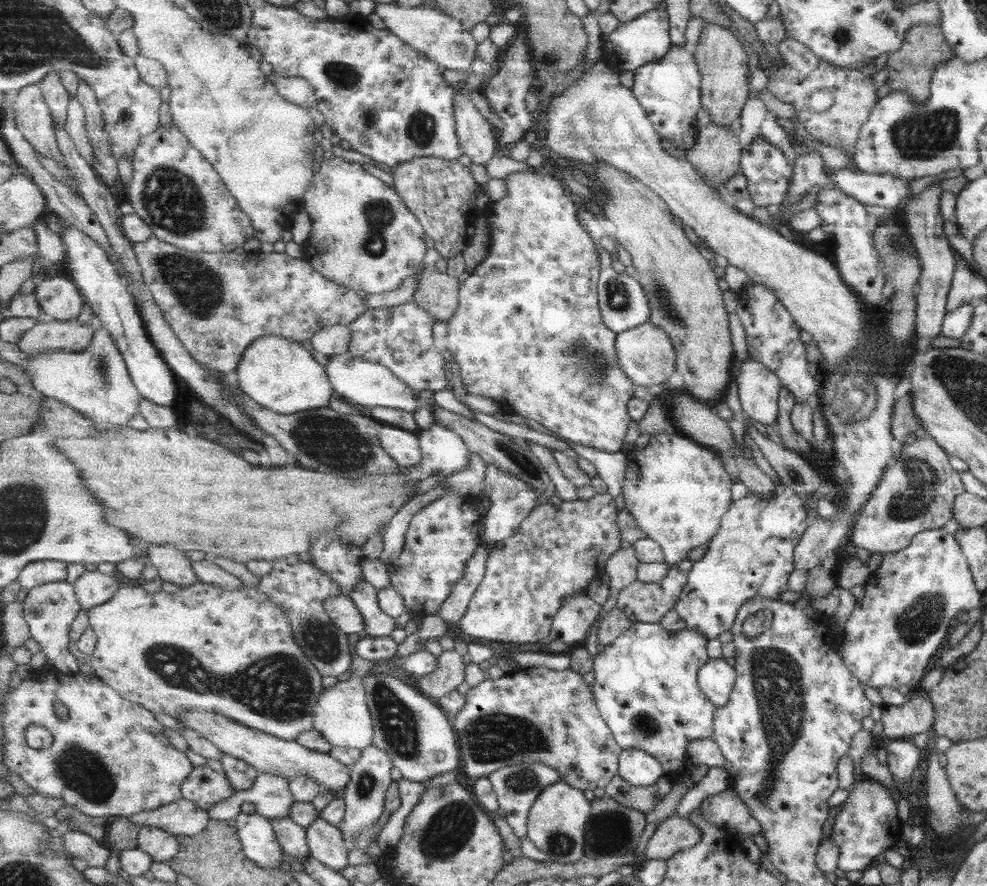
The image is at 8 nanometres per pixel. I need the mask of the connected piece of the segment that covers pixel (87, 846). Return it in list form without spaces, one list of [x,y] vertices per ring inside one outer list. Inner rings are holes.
[[[69,830],[63,838],[70,854],[85,860],[88,866],[105,867],[113,853],[101,846],[96,838],[79,830]]]

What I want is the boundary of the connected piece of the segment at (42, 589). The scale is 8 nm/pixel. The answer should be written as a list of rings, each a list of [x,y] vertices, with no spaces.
[[[67,581],[50,582],[32,588],[24,600],[24,617],[30,626],[32,638],[38,642],[47,658],[47,664],[71,675],[79,675],[79,664],[69,650],[71,625],[82,609],[74,584]]]

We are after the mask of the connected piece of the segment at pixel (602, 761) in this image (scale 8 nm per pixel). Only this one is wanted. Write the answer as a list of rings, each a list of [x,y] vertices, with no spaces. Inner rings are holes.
[[[546,667],[513,668],[497,680],[486,679],[466,694],[463,710],[452,718],[459,752],[470,781],[488,777],[506,766],[544,762],[561,773],[562,780],[583,790],[604,789],[619,775],[620,756],[624,752],[598,710],[594,691],[585,684],[582,673],[557,671]]]

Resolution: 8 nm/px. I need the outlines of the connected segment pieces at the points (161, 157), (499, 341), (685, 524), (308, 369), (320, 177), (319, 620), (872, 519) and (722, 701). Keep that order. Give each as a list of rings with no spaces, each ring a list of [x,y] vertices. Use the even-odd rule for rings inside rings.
[[[175,123],[168,126],[160,125],[160,127],[153,133],[147,134],[142,138],[140,145],[137,147],[134,158],[132,159],[132,179],[128,190],[130,205],[134,208],[135,213],[143,218],[144,222],[149,224],[151,231],[155,238],[163,240],[165,242],[174,244],[177,248],[184,248],[189,252],[232,252],[235,248],[241,248],[245,242],[251,239],[255,239],[258,230],[255,229],[254,222],[247,213],[245,213],[239,202],[235,199],[233,193],[227,189],[227,185],[223,182],[222,176],[218,173],[218,169],[210,163],[209,160],[203,156],[203,153],[195,148],[195,145],[191,144],[188,136],[180,129]]]
[[[544,169],[525,172],[514,172],[506,178],[509,187],[509,196],[503,200],[493,201],[486,207],[485,214],[491,225],[491,244],[488,258],[471,273],[460,286],[460,301],[457,312],[448,320],[448,333],[442,341],[444,350],[451,353],[453,360],[458,363],[462,382],[469,394],[494,398],[503,406],[510,406],[519,415],[529,420],[534,426],[559,437],[566,442],[574,442],[591,448],[601,449],[605,452],[619,452],[629,424],[629,402],[633,399],[633,392],[637,385],[627,376],[619,360],[617,343],[618,334],[610,330],[603,320],[602,309],[598,293],[598,284],[603,270],[603,260],[599,255],[598,244],[595,237],[591,237],[591,230],[583,225],[579,219],[578,205],[565,194],[565,188],[558,180]]]
[[[675,426],[651,438],[645,448],[639,451],[633,449],[628,456],[630,462],[622,492],[626,508],[632,512],[635,520],[638,520],[641,530],[662,546],[666,562],[671,566],[678,565],[687,558],[687,554],[693,548],[703,546],[715,536],[723,514],[734,502],[729,496],[731,480],[727,472],[723,470],[721,458],[713,454],[711,449],[699,444],[698,441],[679,433]]]
[[[263,336],[251,343],[235,374],[237,383],[255,402],[284,415],[329,407],[335,397],[326,367],[313,358],[311,349],[283,336]]]
[[[326,155],[303,196],[303,211],[307,212],[312,225],[309,237],[303,243],[307,251],[304,260],[337,284],[346,285],[357,292],[364,290],[367,294],[394,291],[402,286],[406,278],[424,269],[423,258],[427,254],[427,246],[423,238],[426,230],[393,187],[369,174],[357,162]]]
[[[298,555],[274,561],[273,570],[261,577],[257,586],[270,596],[290,617],[295,640],[302,645],[303,652],[322,673],[323,677],[337,677],[351,668],[354,647],[349,645],[349,634],[343,632],[324,609],[326,600],[342,594],[339,583],[326,575],[315,563],[305,562]]]
[[[926,432],[913,433],[909,442],[899,444],[897,456],[883,469],[877,486],[868,494],[867,501],[853,516],[851,544],[870,552],[897,552],[903,550],[914,534],[927,529],[943,527],[952,518],[955,496],[964,491],[959,473],[951,468],[946,452]]]
[[[708,658],[698,673],[699,687],[715,708],[725,706],[730,697],[729,692],[732,692],[731,686],[735,680],[733,670],[723,662],[723,658]]]

